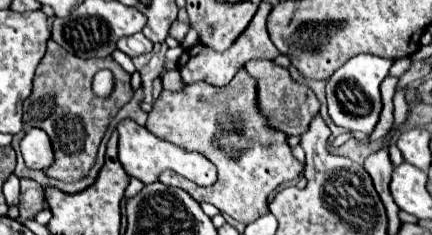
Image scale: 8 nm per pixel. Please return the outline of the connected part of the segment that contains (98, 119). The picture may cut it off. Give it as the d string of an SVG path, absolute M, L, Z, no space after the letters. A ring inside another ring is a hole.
M54 39L48 41L48 51L40 61L34 77L34 87L30 97L24 101L24 127L40 127L48 133L54 149L54 163L48 167L48 175L64 181L74 181L84 177L94 165L98 145L104 137L108 121L116 111L124 107L134 97L134 89L130 85L130 73L126 73L112 57L92 57L82 59L64 51ZM98 69L110 69L118 77L118 85L108 99L98 99L90 91L92 77Z

